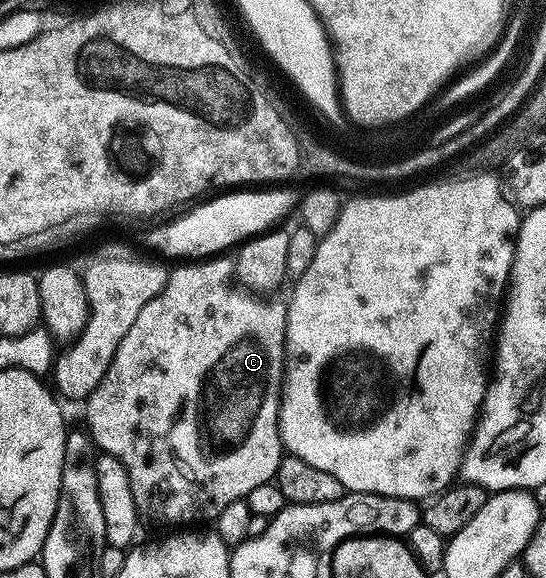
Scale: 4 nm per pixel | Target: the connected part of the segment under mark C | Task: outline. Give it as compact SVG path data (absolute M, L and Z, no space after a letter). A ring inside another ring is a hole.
M225 255L209 256L206 259L196 260L194 263L176 264L176 269L170 270L167 278L167 286L141 309L141 315L137 315L137 319L133 319L133 327L129 327L129 331L125 331L125 339L121 339L121 343L117 347L117 351L113 355L113 363L109 363L109 371L105 371L105 379L101 379L101 383L86 398L87 405L87 423L89 432L94 444L100 450L115 458L127 468L129 471L129 485L133 487L133 497L137 503L140 514L144 518L152 517L155 521L168 521L171 527L183 527L186 521L207 521L217 518L221 515L221 511L225 511L225 507L229 507L229 503L237 503L242 501L249 495L249 491L253 491L253 487L261 487L261 483L266 481L274 481L275 473L279 469L281 459L285 456L283 440L279 434L279 403L283 399L283 379L285 376L285 362L287 360L287 301L284 298L271 297L266 301L263 297L254 297L251 293L245 293L234 285L235 277L237 278L237 265L234 260L229 261Z

